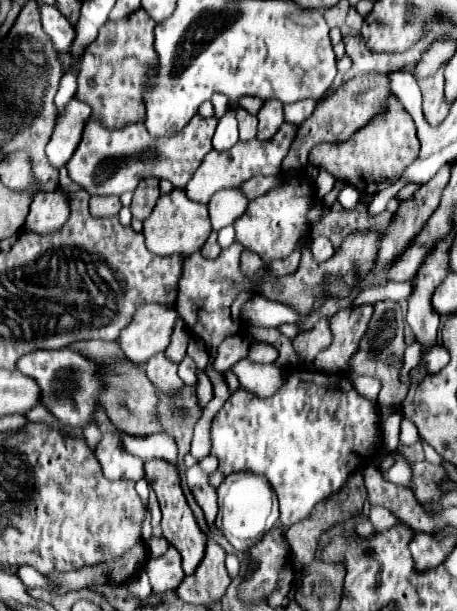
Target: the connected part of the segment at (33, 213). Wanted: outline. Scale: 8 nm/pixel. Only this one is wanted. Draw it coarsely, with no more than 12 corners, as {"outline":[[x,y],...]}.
{"outline":[[64,187],[36,193],[24,229],[56,233],[68,221]]}

